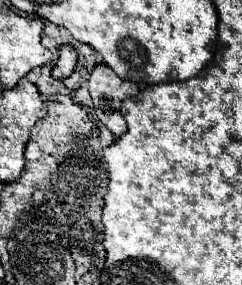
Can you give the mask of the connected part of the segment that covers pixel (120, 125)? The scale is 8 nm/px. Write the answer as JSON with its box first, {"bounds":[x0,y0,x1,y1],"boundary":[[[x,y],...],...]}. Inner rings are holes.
{"bounds":[89,65,139,137],"boundary":[[[95,65],[89,77],[89,93],[93,97],[99,121],[115,137],[121,137],[127,131],[127,123],[121,115],[121,101],[131,95],[137,95],[137,91],[139,91],[137,83],[117,77],[113,69],[107,65]]]}

